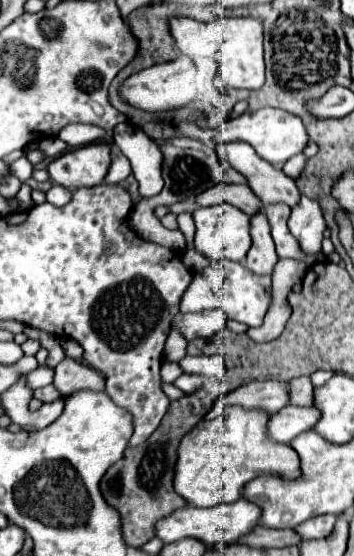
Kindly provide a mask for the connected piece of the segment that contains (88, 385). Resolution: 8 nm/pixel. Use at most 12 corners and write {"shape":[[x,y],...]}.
{"shape":[[72,358],[54,372],[62,396],[104,390],[104,376]]}

